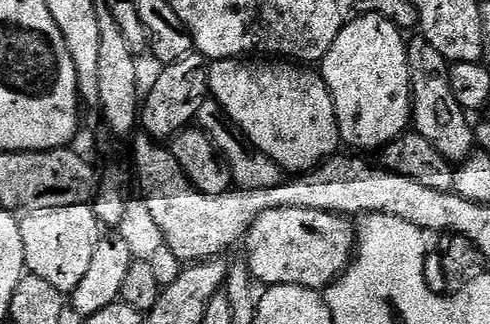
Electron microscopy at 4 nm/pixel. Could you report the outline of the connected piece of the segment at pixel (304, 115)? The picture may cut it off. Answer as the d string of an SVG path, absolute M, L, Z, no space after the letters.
M244 58L209 63L211 99L222 105L224 116L248 135L257 152L265 152L289 173L307 172L323 164L342 144L334 102L323 75L296 62L248 63L252 62Z

